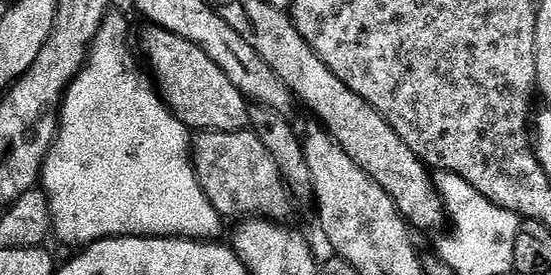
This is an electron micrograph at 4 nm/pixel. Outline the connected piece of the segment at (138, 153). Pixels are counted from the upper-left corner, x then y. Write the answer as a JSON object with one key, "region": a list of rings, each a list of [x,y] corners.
{"region":[[[112,24],[103,27],[102,31],[99,32],[86,63],[82,65],[81,72],[70,84],[70,87],[66,89],[60,109],[58,135],[42,167],[40,184],[47,198],[50,199],[50,213],[54,219],[53,235],[55,237],[59,236],[66,244],[82,244],[78,246],[89,246],[97,242],[97,240],[112,240],[116,236],[149,236],[151,238],[213,241],[215,238],[221,237],[218,235],[222,232],[224,218],[215,210],[212,202],[208,202],[208,198],[194,173],[191,129],[187,128],[185,124],[181,124],[174,117],[174,113],[166,107],[162,98],[152,87],[151,81],[145,75],[143,75],[144,77],[133,76],[134,68],[130,65],[129,58],[126,57],[126,44],[122,41],[122,28],[118,24]]]}

